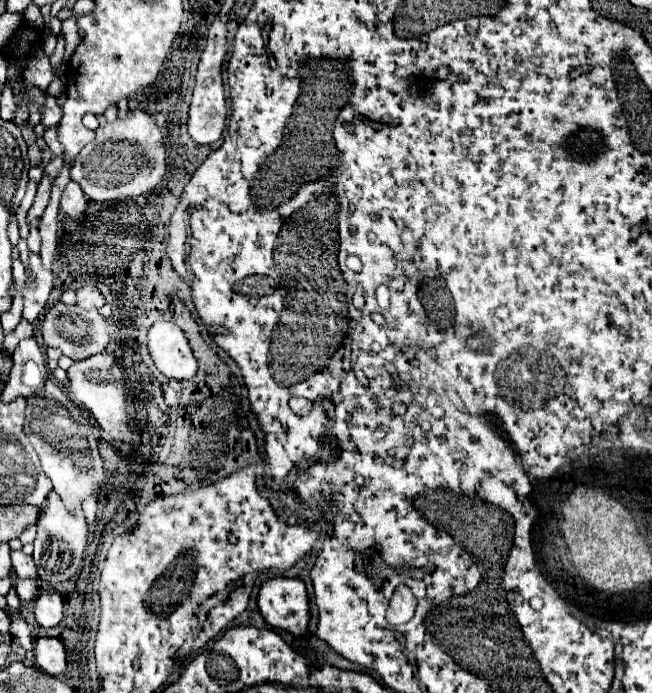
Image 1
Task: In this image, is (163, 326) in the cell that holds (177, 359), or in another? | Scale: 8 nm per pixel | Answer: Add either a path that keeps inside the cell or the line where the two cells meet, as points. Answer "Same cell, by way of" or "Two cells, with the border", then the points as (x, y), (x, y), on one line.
Same cell, by way of (167, 343)

